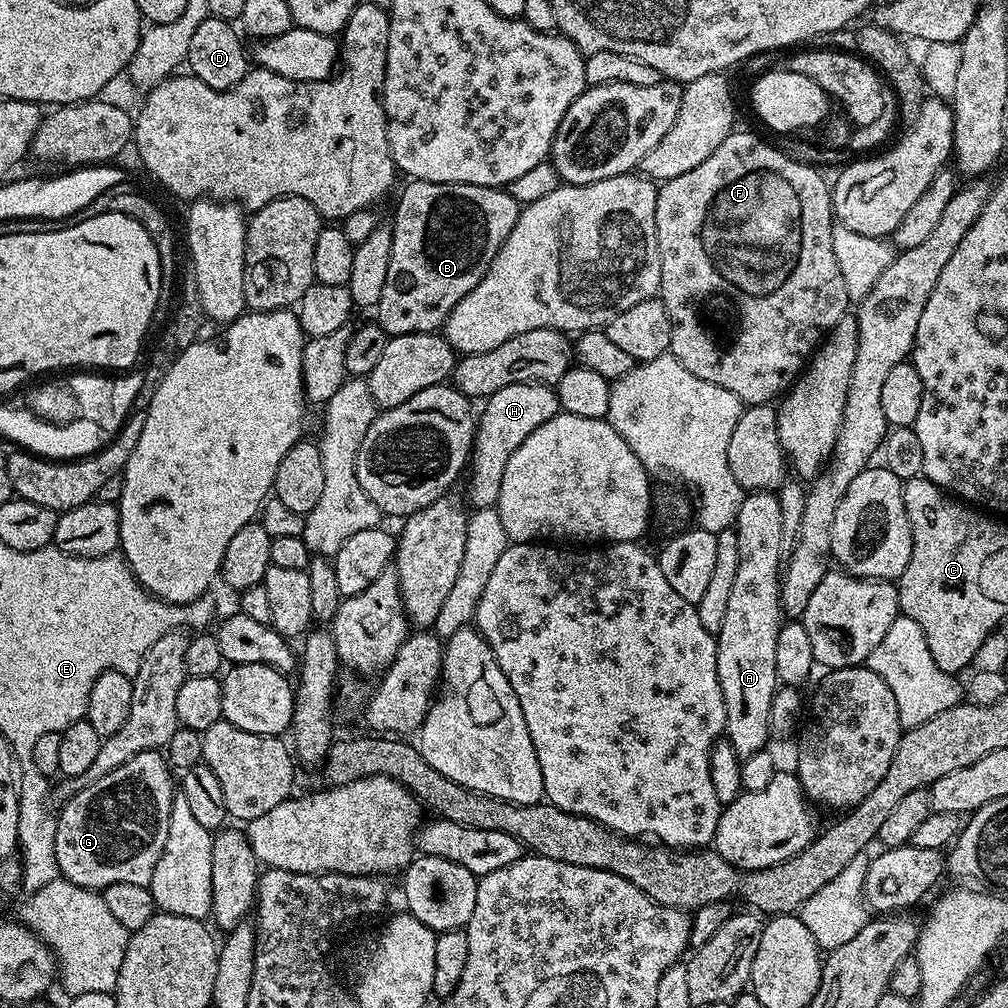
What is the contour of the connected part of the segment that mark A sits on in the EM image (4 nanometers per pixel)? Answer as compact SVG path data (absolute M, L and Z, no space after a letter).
M775 491L749 492L734 525L738 534L738 575L730 589L722 630L715 633L718 682L726 702L726 739L743 758L765 751L771 728L771 704L778 689L774 658L782 623L780 578L782 575L782 506Z

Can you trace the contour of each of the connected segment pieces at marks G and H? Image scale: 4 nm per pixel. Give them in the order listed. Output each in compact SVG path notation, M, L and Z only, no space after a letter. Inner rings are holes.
M159 751L143 752L142 754L134 754L134 758L122 762L114 770L110 770L110 774L98 778L98 782L94 782L82 789L81 792L75 792L73 796L67 797L65 804L68 805L56 816L56 837L54 838L54 850L58 858L61 877L78 886L93 890L103 890L115 884L151 885L154 866L158 866L158 858L162 858L162 846L166 846L166 830L170 826L170 806L174 795L174 776L172 780L172 775L174 775L173 769Z
M515 384L498 390L494 395L483 401L484 409L479 409L476 420L476 430L472 437L472 454L468 476L467 503L473 509L495 508L498 502L498 490L502 490L502 474L506 471L506 462L510 454L542 422L554 418L561 412L560 403L556 397L555 387L546 384ZM472 468L472 473L471 472Z

